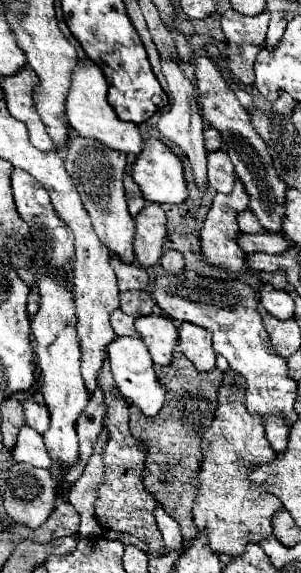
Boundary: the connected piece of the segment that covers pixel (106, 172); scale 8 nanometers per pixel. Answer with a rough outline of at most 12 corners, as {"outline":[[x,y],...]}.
{"outline":[[73,137],[65,169],[109,251],[135,263],[125,153]]}

